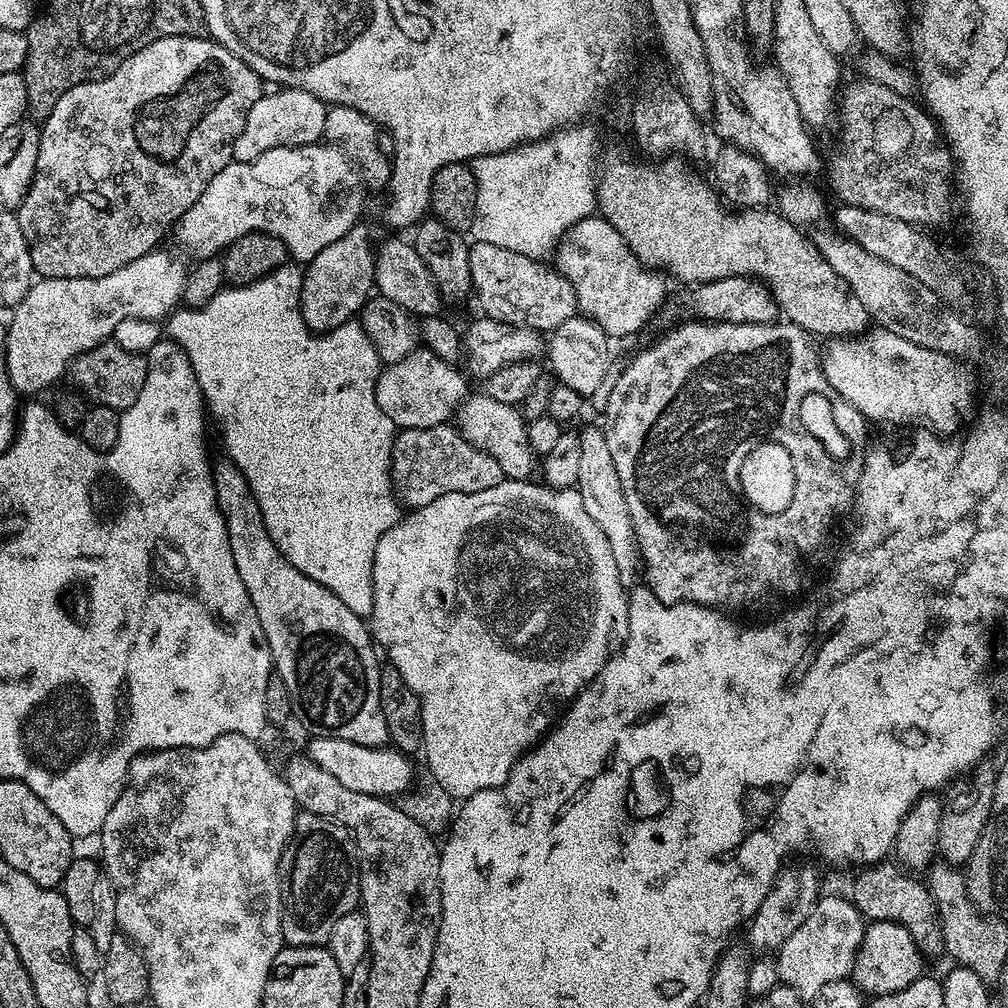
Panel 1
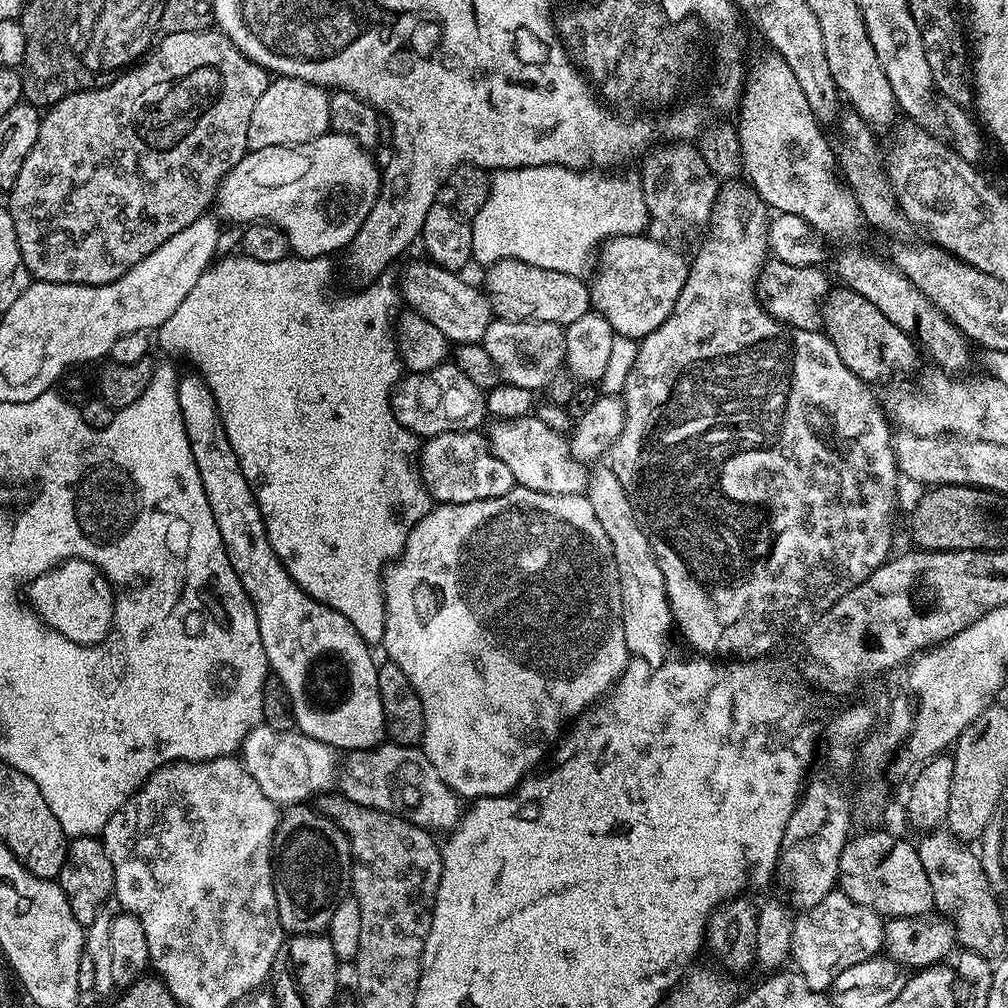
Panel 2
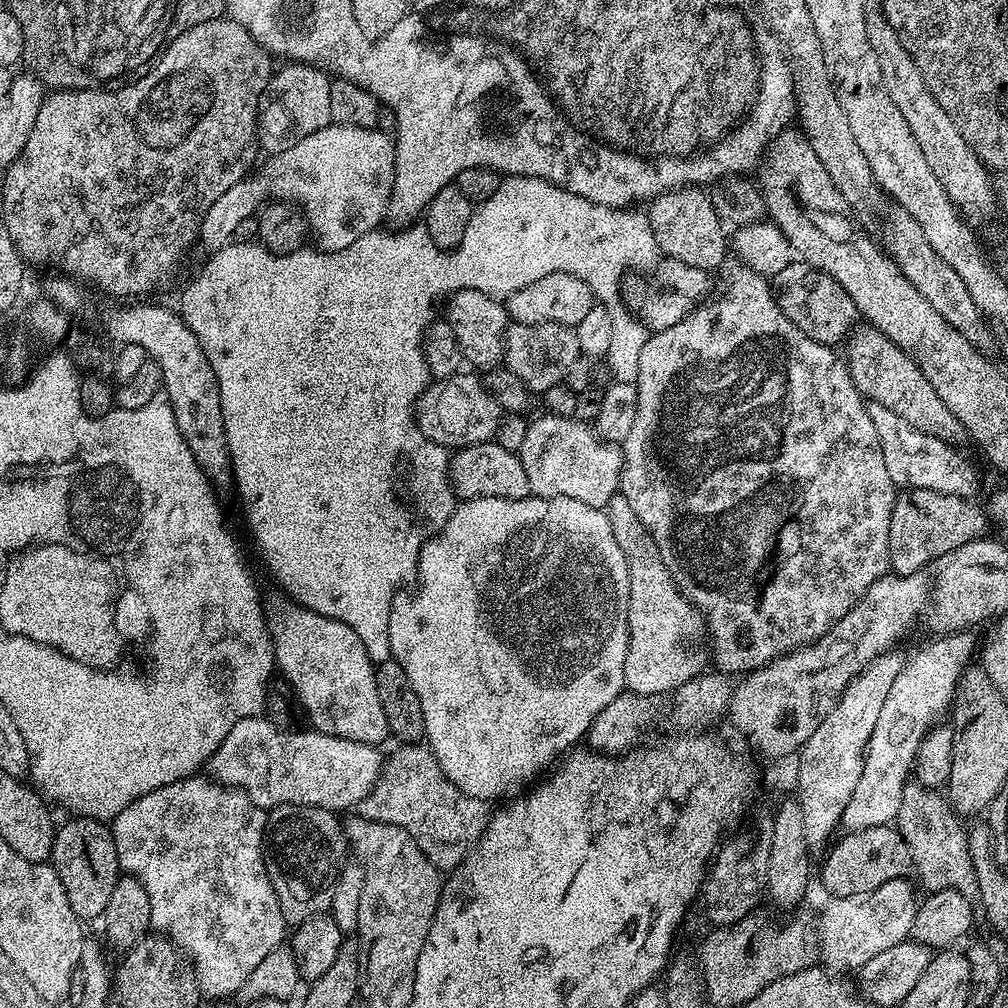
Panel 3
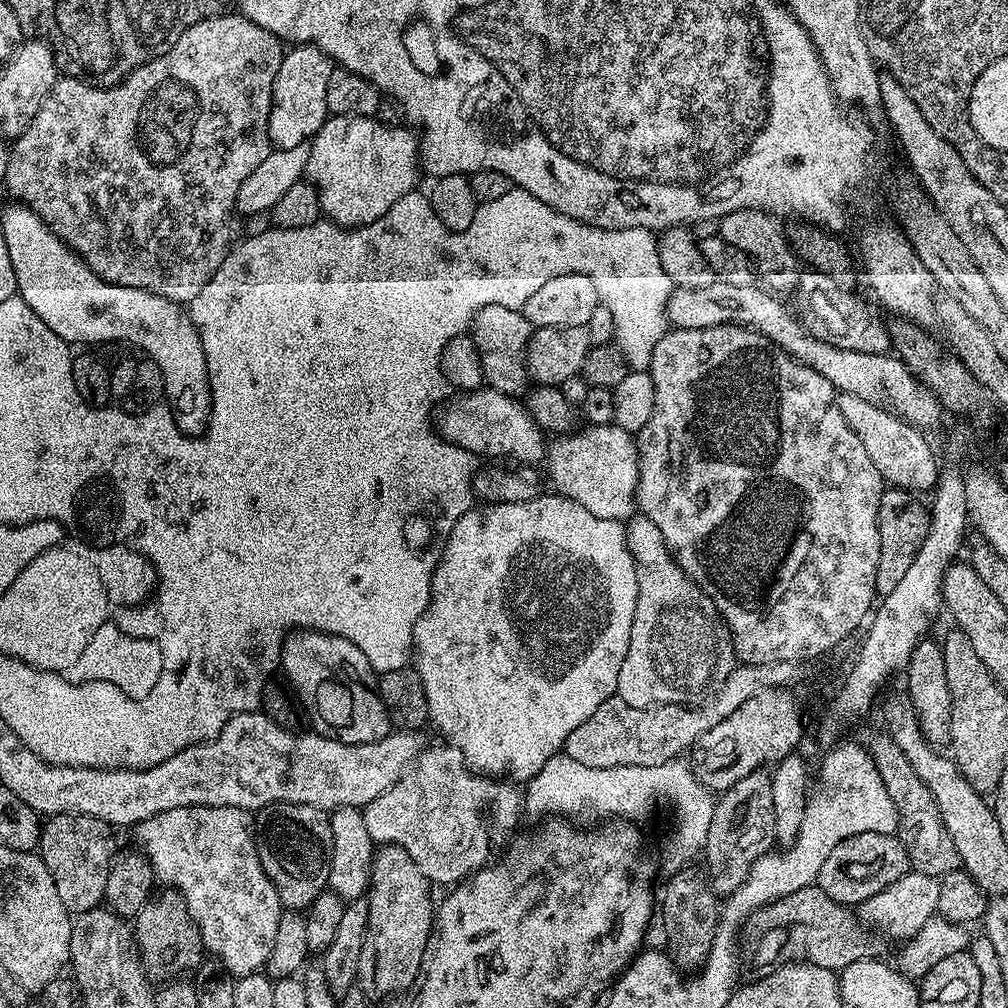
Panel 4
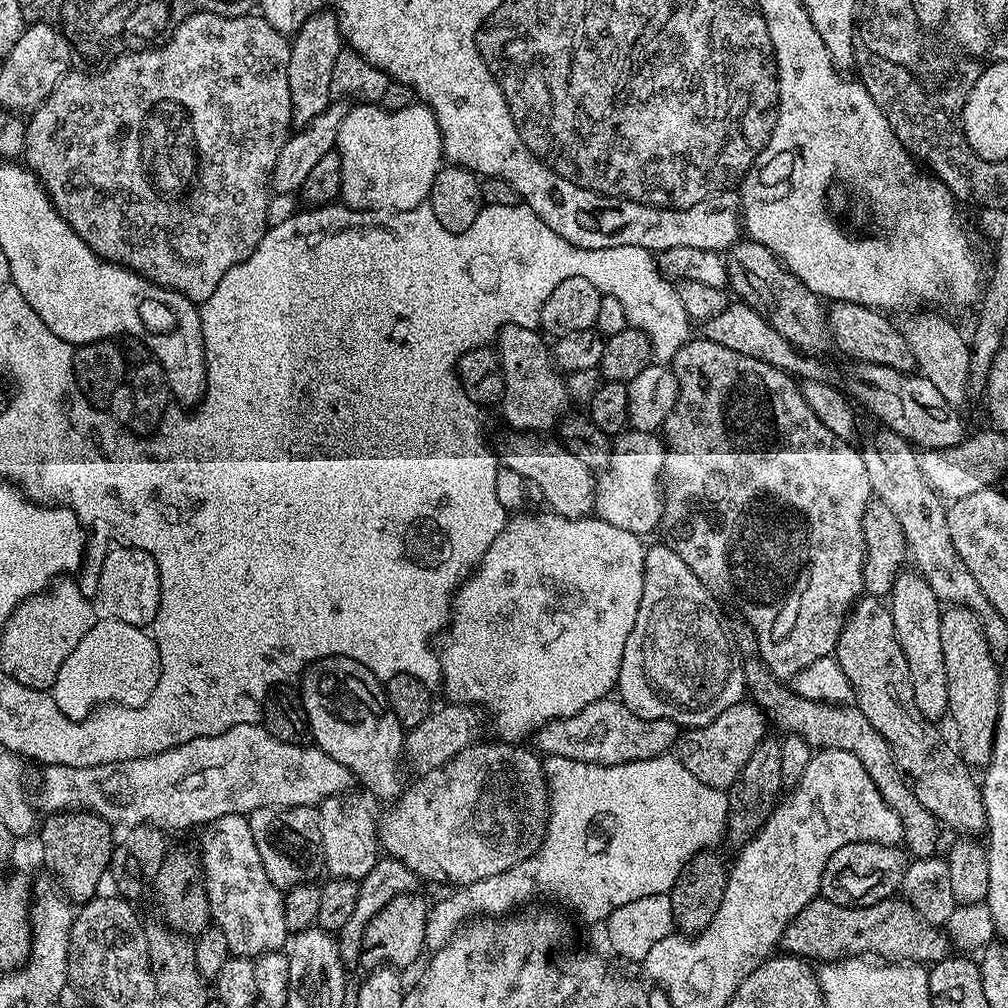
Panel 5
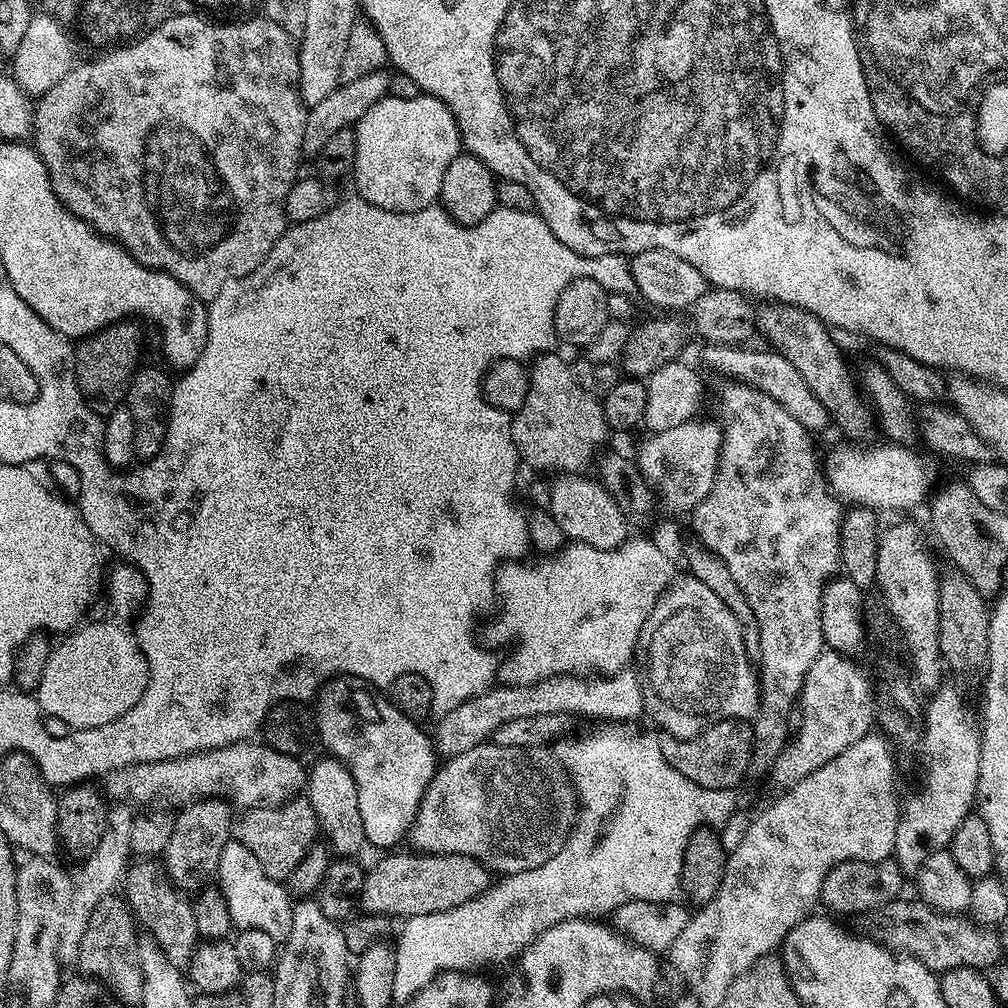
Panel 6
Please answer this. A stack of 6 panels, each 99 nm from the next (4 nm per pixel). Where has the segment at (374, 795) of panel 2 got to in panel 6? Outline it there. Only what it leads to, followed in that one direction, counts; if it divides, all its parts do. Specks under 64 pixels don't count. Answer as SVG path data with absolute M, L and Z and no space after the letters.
M479 744L466 754L449 756L437 767L410 829L411 847L424 854L469 856L493 874L513 876L550 862L576 826L578 797L572 777L547 747Z

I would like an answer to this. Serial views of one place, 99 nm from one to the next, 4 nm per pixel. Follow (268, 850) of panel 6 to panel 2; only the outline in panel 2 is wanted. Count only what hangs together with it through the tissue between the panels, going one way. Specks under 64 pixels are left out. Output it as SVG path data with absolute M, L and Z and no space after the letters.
M307 803L287 805L272 839L272 881L280 926L293 936L320 934L327 929L340 901L349 895L352 882L352 843L333 820Z

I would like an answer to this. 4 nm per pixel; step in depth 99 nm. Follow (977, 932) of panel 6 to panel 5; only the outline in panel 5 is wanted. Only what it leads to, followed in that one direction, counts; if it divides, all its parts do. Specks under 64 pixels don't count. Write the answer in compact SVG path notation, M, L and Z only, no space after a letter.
M823 898L811 900L786 926L785 953L809 962L831 962L849 958L879 958L889 964L931 966L950 954L947 931L926 922L903 898L880 900L861 908L847 908Z

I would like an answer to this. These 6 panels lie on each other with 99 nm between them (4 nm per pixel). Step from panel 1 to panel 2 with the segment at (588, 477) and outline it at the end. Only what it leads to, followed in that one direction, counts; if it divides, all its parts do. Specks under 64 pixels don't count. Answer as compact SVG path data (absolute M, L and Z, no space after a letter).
M611 467L595 468L591 469L586 495L594 510L594 518L598 518L602 530L606 530L606 538L610 538L614 562L618 566L626 646L635 659L637 656L648 666L659 666L669 655L668 631L674 628L662 570L646 534L642 534L638 526L638 518L634 518L630 498L626 498L626 490L622 490L622 482L618 482Z

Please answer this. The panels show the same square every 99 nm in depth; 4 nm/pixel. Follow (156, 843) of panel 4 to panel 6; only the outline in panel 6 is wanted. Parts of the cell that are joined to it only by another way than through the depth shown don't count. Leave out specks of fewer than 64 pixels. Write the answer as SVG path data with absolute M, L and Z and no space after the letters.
M239 839L229 840L222 850L216 876L218 886L226 898L226 906L230 908L230 918L237 929L262 930L278 942L288 939L292 925L293 897L281 881L270 878L270 874L262 870L258 858L254 858L254 854L250 854L250 850Z

